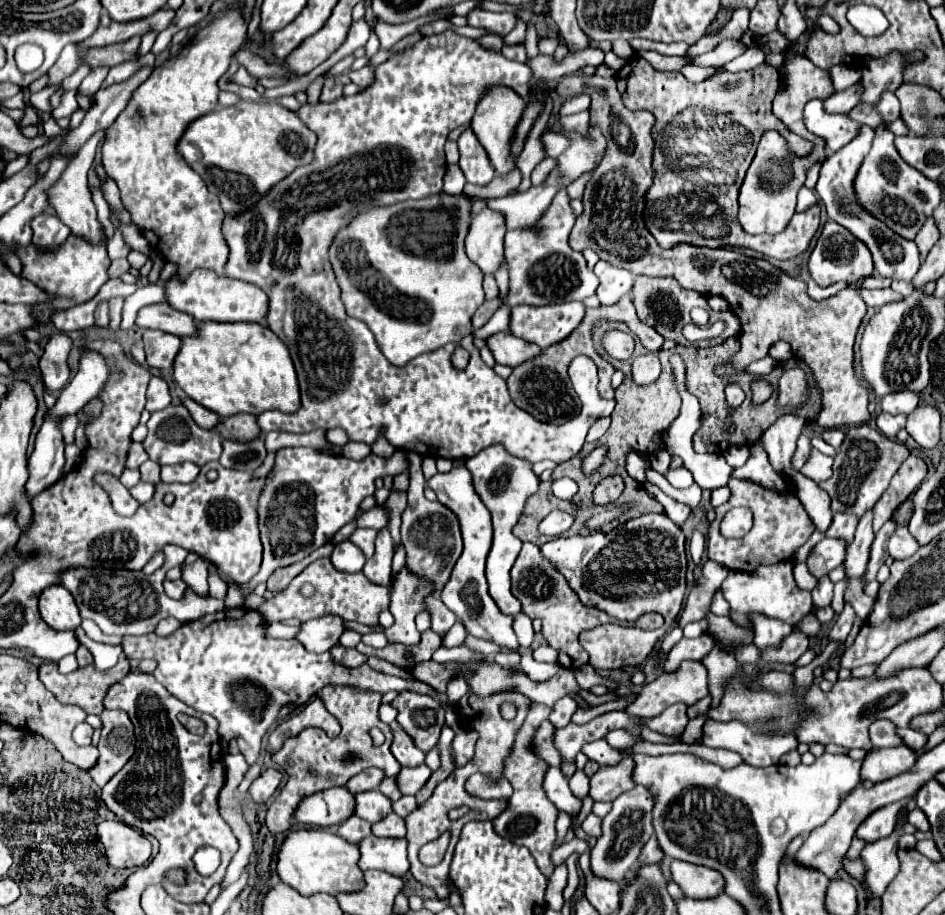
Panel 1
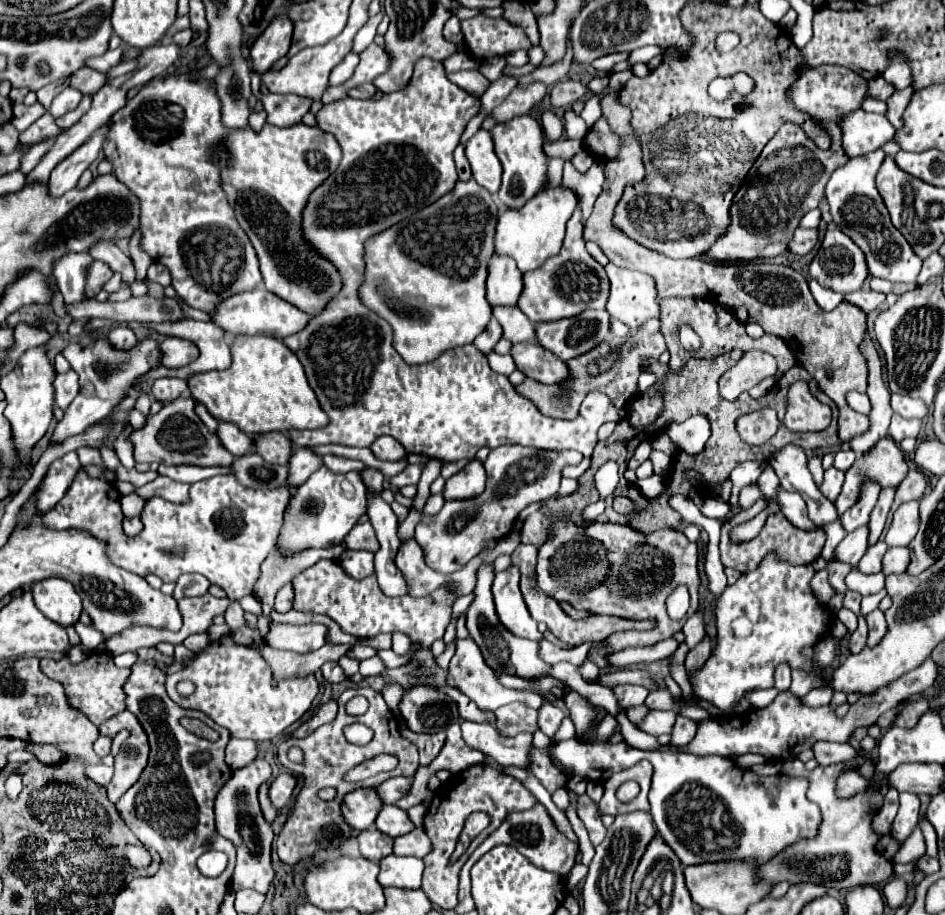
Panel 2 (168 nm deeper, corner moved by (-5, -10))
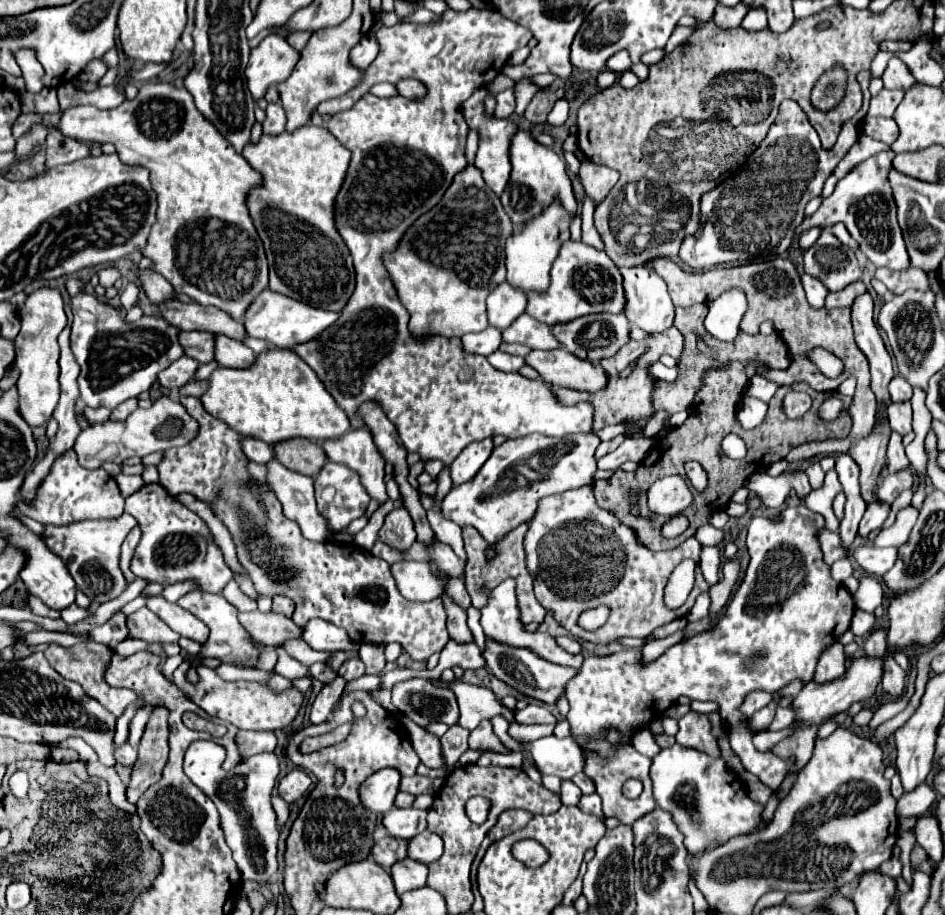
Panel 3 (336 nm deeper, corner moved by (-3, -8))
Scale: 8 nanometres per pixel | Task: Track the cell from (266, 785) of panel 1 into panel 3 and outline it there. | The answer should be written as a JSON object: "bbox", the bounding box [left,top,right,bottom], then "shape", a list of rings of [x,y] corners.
{"bbox":[278,769,312,803],"shape":[[[294,769],[280,781],[278,793],[286,803],[294,803],[296,799],[300,799],[310,791],[310,785],[312,785],[312,779],[308,777],[308,773],[302,769]]]}

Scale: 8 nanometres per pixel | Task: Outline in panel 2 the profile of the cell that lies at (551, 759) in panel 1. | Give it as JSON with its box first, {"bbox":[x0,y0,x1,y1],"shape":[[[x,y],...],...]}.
{"bbox":[461,721,534,771],"shape":[[[463,721],[461,723],[462,737],[467,745],[490,755],[504,767],[520,767],[530,771],[530,753],[534,749],[532,735],[518,735],[514,739],[502,739],[492,725],[488,723],[474,723]]]}

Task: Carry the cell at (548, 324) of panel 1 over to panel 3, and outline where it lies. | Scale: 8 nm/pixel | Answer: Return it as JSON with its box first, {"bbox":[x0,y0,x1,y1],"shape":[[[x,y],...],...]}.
{"bbox":[552,313,630,361],"shape":[[[596,313],[596,315],[586,315],[578,317],[576,321],[564,323],[564,325],[554,325],[552,331],[556,333],[558,341],[576,357],[586,359],[586,361],[600,361],[614,357],[628,341],[630,341],[630,323],[624,315],[612,315],[612,313]]]}

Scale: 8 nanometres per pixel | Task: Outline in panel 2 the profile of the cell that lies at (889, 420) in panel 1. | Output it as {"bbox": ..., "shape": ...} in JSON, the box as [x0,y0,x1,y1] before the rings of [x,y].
{"bbox":[888,415,920,443],"shape":[[[894,415],[892,423],[890,423],[890,429],[888,429],[888,435],[896,443],[900,443],[904,437],[918,437],[918,431],[920,431],[920,421],[918,419],[902,419],[900,415]]]}

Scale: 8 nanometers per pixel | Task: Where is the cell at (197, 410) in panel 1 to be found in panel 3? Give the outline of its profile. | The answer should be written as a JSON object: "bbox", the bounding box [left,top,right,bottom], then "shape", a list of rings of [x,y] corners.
{"bbox":[240,437,274,465],"shape":[[[244,437],[240,443],[242,443],[242,449],[244,449],[246,457],[250,461],[254,461],[254,463],[266,465],[268,461],[274,459],[274,449],[270,445],[264,445],[264,441],[256,441],[256,439]]]}

